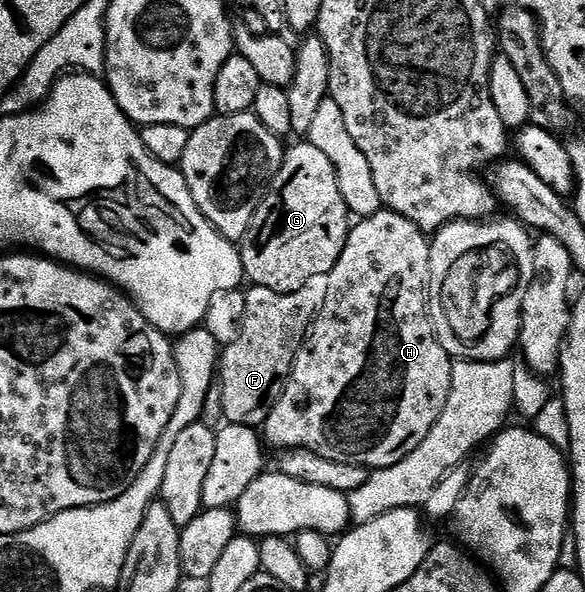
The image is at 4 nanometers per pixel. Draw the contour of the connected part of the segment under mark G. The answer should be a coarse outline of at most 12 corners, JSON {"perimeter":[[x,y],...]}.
{"perimeter":[[302,142],[239,251],[250,285],[328,277],[351,213],[331,158]]}

